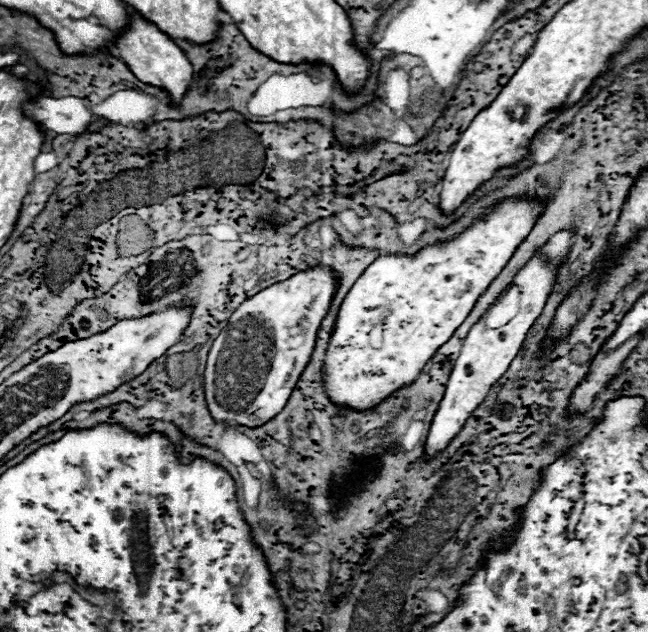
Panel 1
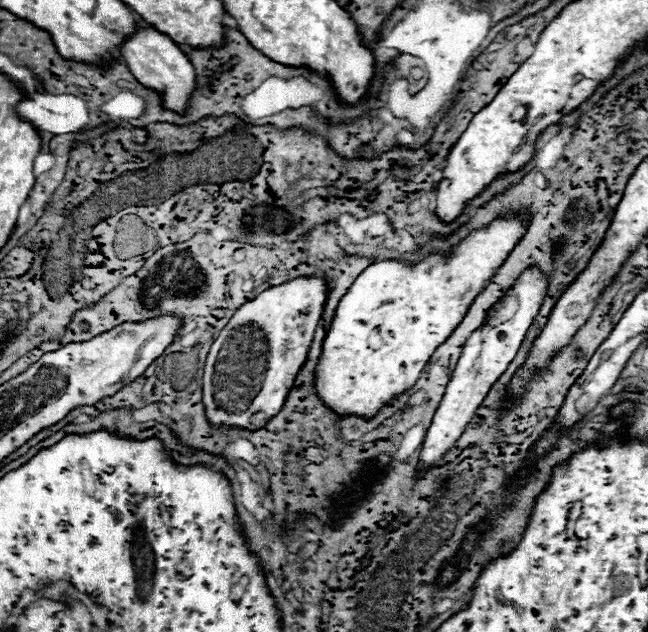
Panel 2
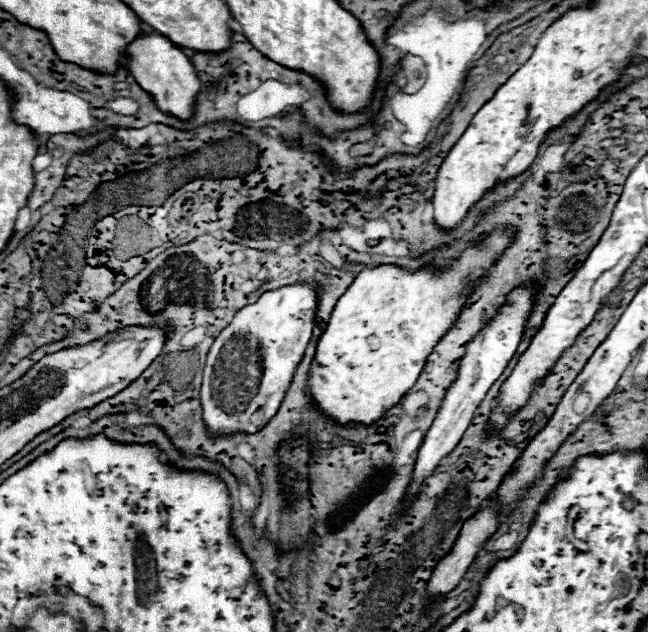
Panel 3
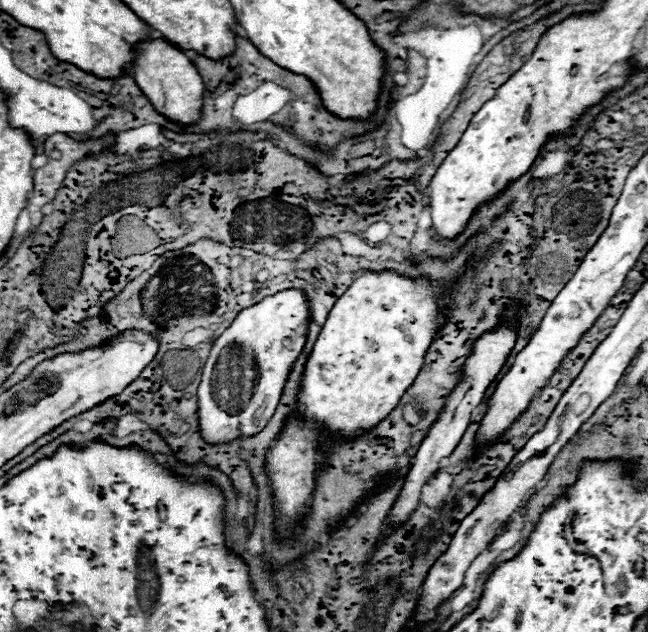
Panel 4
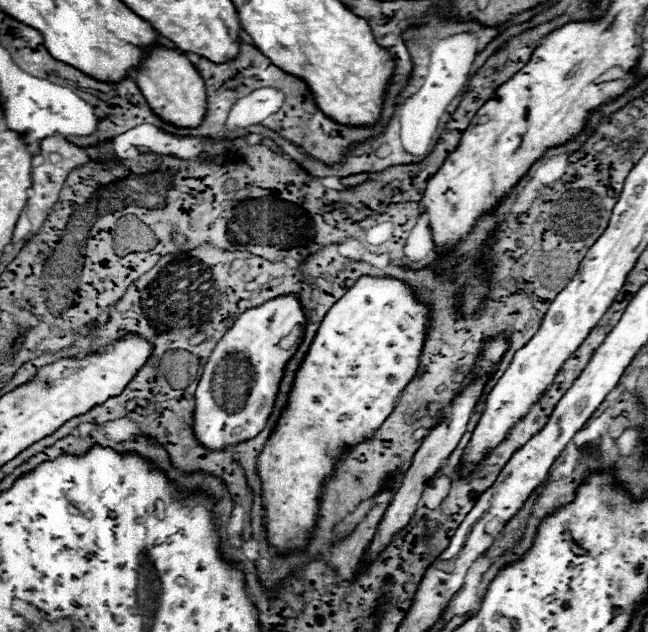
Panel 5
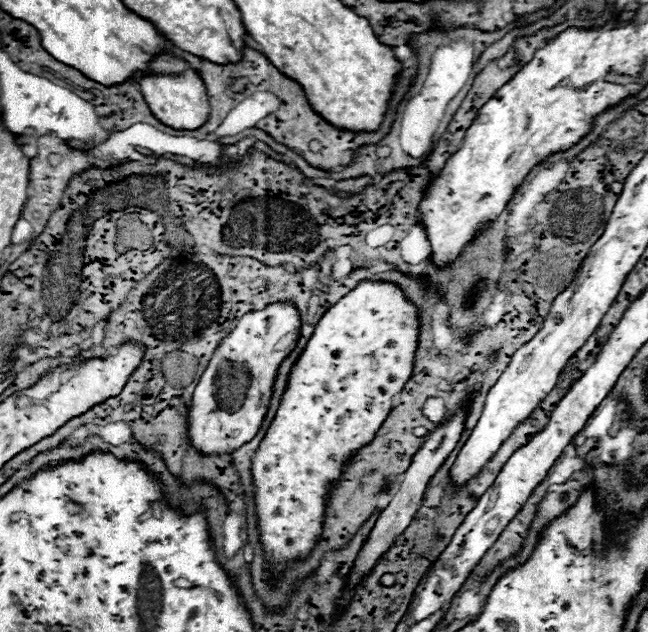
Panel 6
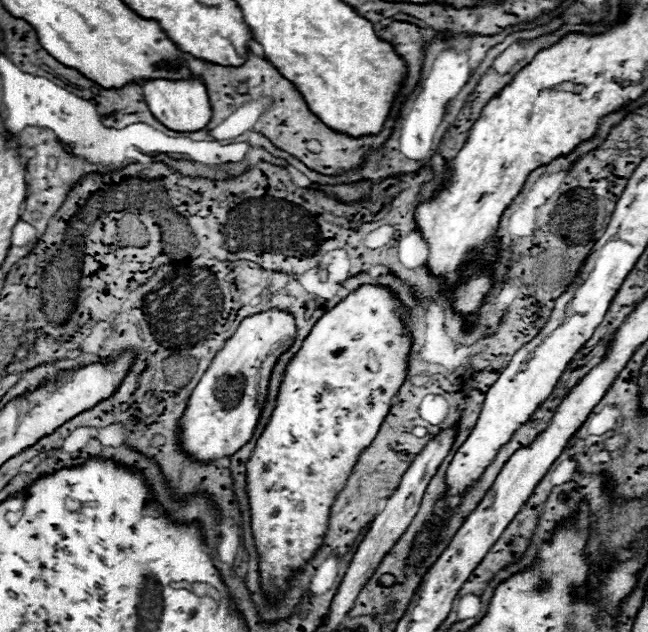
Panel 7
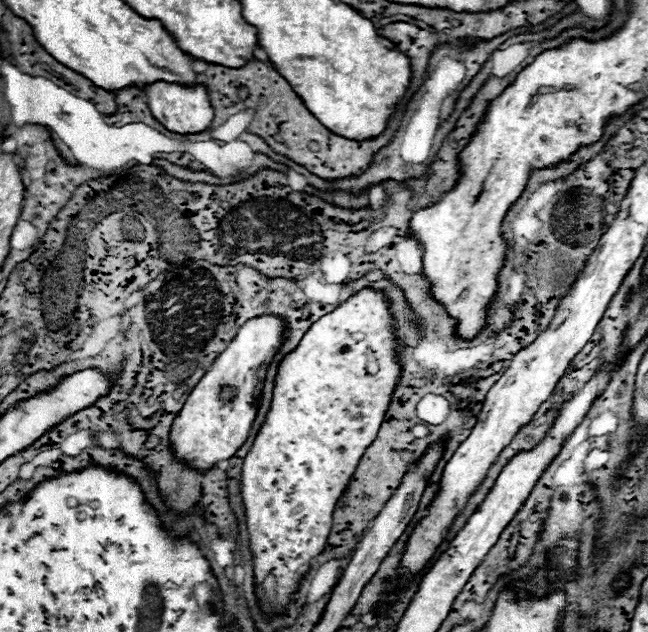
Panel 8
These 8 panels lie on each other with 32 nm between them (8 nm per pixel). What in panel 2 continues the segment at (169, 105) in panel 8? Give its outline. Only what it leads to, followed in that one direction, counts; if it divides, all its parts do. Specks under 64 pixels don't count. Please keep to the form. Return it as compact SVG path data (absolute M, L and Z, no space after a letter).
M140 26L138 32L122 46L120 50L124 64L128 70L132 70L132 76L144 86L160 94L162 108L172 110L176 114L186 114L186 106L190 96L196 90L196 72L188 56L174 44L166 34L160 34L158 30L152 30L152 26Z

